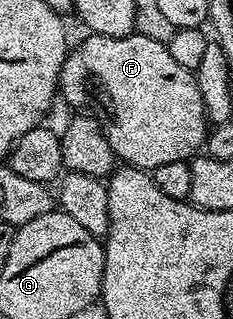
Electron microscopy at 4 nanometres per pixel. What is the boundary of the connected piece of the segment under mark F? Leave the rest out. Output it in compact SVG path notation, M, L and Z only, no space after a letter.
M133 32L127 37L100 37L97 35L86 35L86 38L78 46L71 48L66 55L66 62L62 64L62 70L58 76L58 93L71 105L74 111L85 111L87 114L97 118L102 127L104 136L119 162L132 165L135 169L152 171L164 163L176 163L177 161L190 161L205 146L208 134L208 122L204 103L200 99L200 87L196 83L194 73L189 69L180 67L176 59L172 59L169 48L163 42L156 39L148 39L144 35Z

